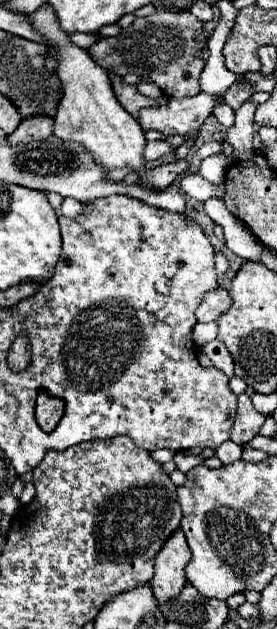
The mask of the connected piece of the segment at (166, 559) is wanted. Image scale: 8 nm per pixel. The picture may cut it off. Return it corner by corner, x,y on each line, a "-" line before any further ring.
175,531
171,535
171,541
165,543
163,551
155,557
155,577
151,581
153,593
159,599
159,603
167,605
167,601
177,599
183,587
187,585
185,577
185,565
191,561
191,551
187,547
185,535

